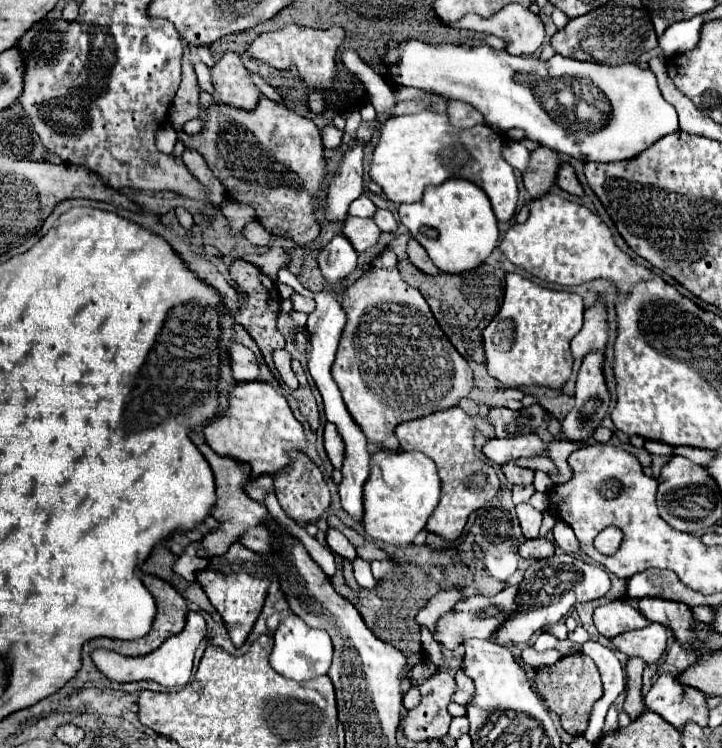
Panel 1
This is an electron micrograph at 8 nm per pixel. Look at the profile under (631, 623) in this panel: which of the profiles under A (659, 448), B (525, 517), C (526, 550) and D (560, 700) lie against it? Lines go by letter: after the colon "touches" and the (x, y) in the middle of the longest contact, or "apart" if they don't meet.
A: apart
B: apart
C: apart
D: apart

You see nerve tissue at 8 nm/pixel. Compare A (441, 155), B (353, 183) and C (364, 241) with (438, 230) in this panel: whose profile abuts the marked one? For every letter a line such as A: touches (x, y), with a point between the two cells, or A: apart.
A: touches (459, 178)
B: apart
C: apart

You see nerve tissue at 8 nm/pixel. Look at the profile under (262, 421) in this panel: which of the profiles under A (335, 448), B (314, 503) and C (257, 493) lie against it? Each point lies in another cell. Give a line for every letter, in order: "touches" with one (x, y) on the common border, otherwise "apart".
A: apart
B: touches (290, 461)
C: touches (261, 475)

